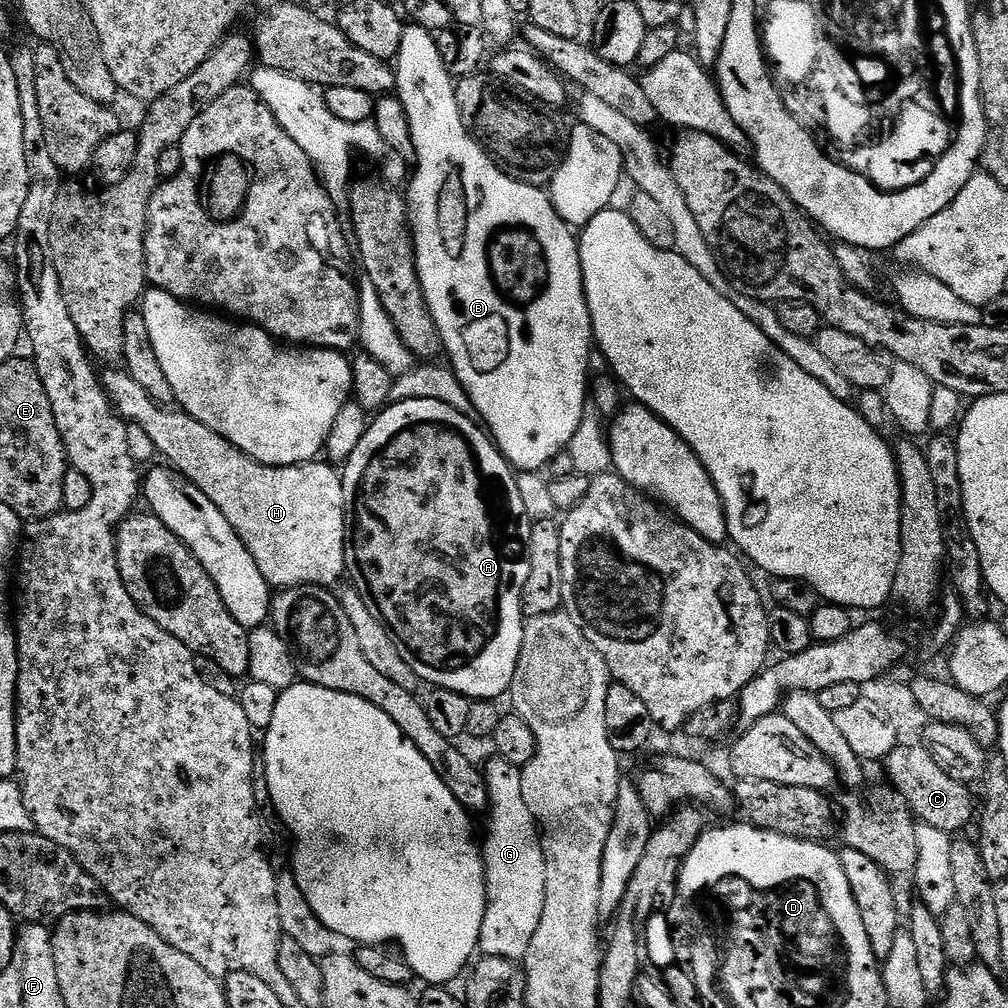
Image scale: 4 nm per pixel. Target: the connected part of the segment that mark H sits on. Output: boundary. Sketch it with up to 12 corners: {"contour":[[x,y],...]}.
{"contour":[[127,370],[117,416],[234,526],[273,589],[345,575],[331,463],[259,464]]}

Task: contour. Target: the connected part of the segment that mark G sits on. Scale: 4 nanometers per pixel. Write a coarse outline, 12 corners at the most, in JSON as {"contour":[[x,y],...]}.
{"contour":[[483,769],[486,914],[479,951],[523,961],[546,858],[521,769]]}

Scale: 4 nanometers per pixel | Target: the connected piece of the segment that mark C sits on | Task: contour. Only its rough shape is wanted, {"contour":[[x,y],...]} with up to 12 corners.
{"contour":[[897,743],[886,767],[919,823],[960,834],[972,791],[927,748]]}

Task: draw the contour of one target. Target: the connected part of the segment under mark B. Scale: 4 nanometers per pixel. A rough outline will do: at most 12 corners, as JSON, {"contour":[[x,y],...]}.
{"contour":[[433,33],[394,61],[416,273],[520,472],[590,400],[580,246],[469,134]]}

